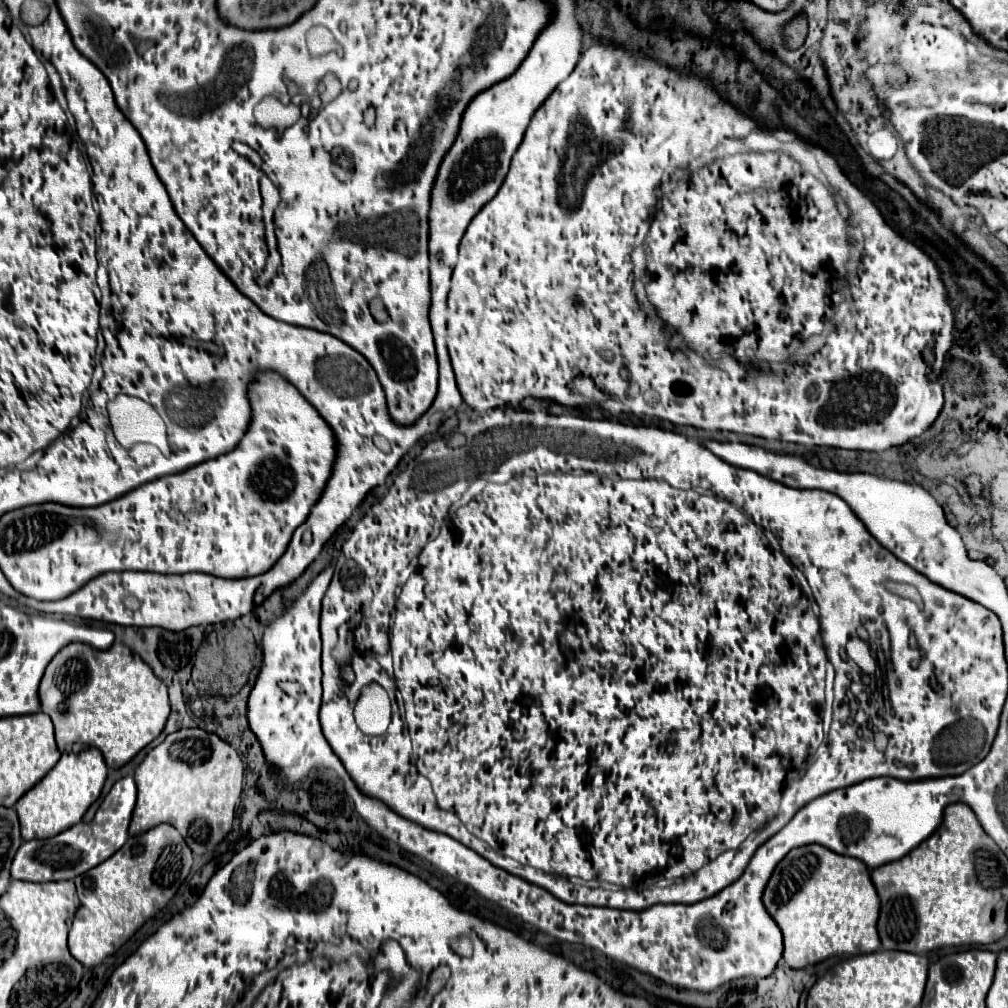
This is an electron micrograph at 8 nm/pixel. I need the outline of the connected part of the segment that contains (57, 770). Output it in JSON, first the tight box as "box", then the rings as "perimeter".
{"box":[16,748,106,840],"perimeter":[[[90,748],[78,756],[62,754],[58,764],[16,802],[22,838],[24,840],[50,838],[78,824],[84,812],[90,808],[90,804],[100,796],[104,780],[106,780],[106,764],[104,756],[96,748]]]}

